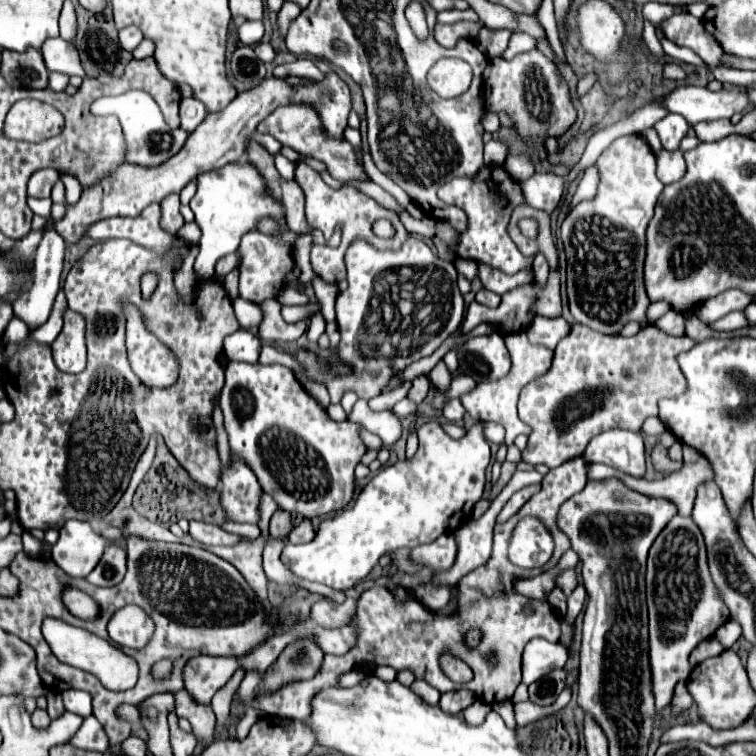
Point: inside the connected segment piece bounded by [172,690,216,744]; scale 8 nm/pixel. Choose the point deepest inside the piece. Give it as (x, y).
(202, 719)

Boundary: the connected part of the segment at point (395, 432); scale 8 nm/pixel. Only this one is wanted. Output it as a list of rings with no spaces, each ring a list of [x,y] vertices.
[[[364,400],[356,402],[348,420],[360,422],[366,430],[380,436],[385,445],[398,442],[402,434],[402,425],[395,415],[389,411],[372,412],[368,408],[368,402],[364,402]]]

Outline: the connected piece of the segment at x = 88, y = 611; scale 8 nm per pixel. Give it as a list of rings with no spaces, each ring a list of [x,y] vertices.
[[[66,588],[66,592],[64,592],[64,604],[68,606],[68,610],[72,614],[76,614],[80,618],[92,618],[98,612],[96,602],[90,596],[86,596],[84,592],[76,590],[76,588]]]

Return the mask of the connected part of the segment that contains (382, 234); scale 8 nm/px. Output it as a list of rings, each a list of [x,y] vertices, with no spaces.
[[[376,220],[374,222],[374,234],[378,238],[394,238],[394,226],[388,224],[388,220]]]

